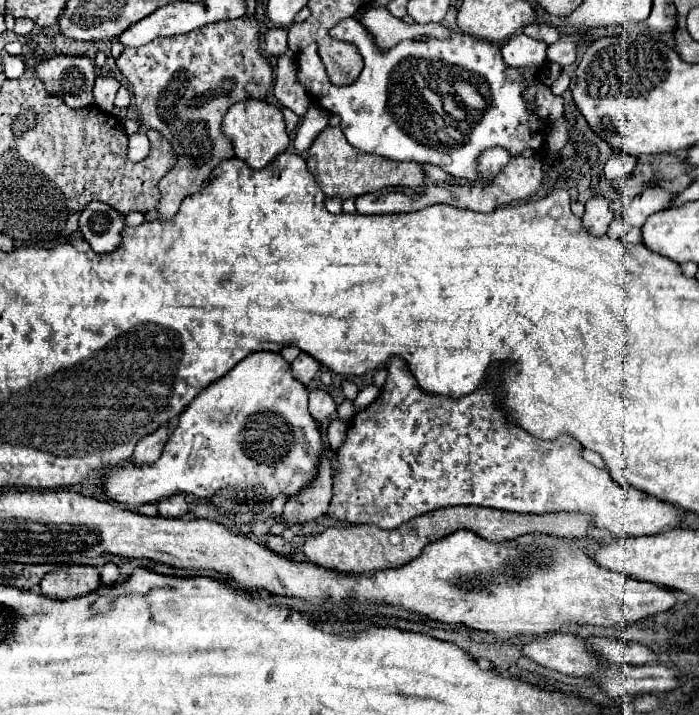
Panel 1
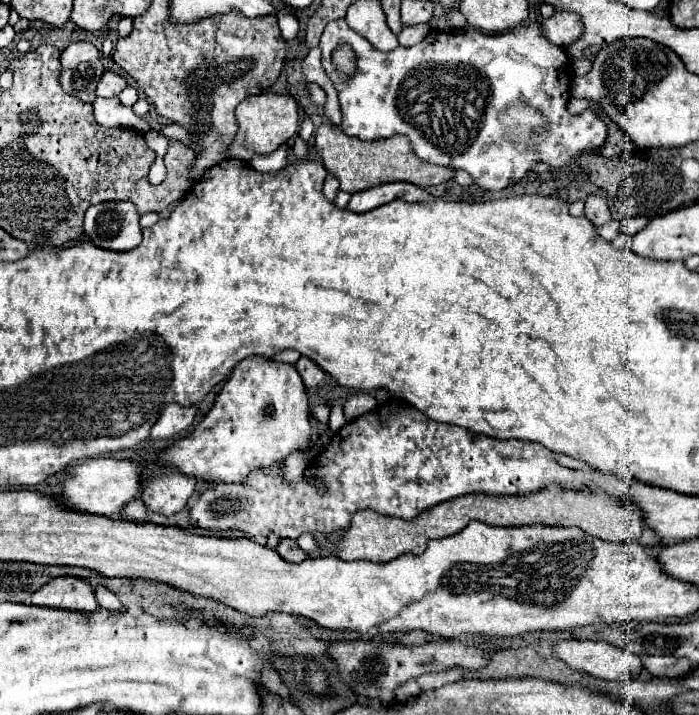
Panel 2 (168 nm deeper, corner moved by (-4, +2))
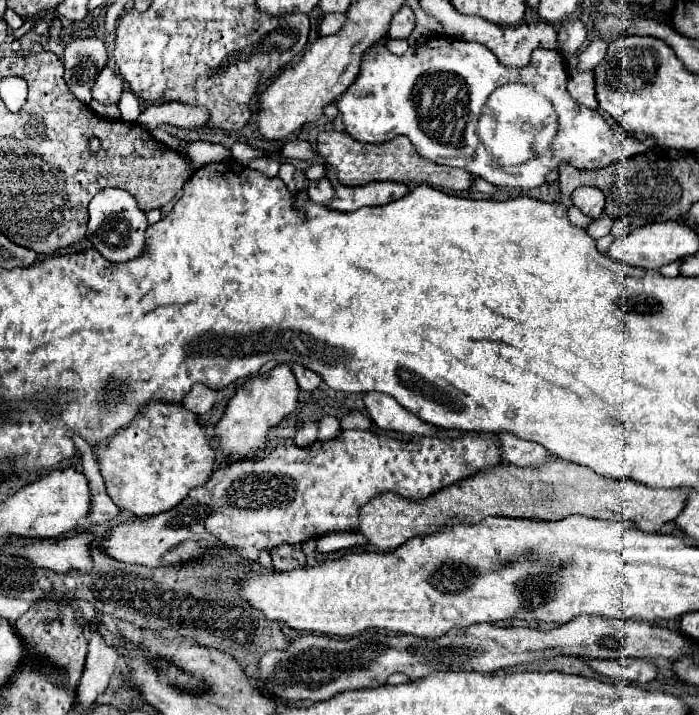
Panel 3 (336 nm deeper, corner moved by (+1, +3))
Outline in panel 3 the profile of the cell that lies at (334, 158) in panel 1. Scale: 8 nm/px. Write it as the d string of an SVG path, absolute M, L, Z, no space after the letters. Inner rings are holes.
M330 130L330 132L320 132L316 142L318 142L316 146L318 158L322 158L326 166L332 166L336 170L336 180L342 186L360 186L378 180L392 180L402 184L428 184L434 188L466 190L472 184L472 174L460 168L448 168L420 158L420 154L416 152L416 148L406 136L396 136L394 140L382 144L364 144L348 138L346 132Z

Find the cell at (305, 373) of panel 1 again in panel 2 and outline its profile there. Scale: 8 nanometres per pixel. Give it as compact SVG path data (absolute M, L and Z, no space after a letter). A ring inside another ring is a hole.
M301 357L301 359L295 363L295 369L299 371L299 375L301 375L301 379L303 379L303 383L305 383L307 389L321 385L321 381L325 379L325 371L323 371L321 367L317 367L317 365L315 365L311 359L307 359L307 357Z

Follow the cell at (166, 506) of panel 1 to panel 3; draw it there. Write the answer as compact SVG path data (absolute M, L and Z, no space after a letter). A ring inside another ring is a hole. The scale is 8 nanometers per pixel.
M152 404L152 408L144 408L144 416L138 416L128 428L124 428L124 432L116 432L116 436L110 436L104 444L96 444L94 448L110 498L118 508L130 510L140 518L156 516L180 504L192 488L202 486L210 478L216 458L214 448L208 444L208 438L198 424L198 416L192 416L192 412L180 412L174 404Z

